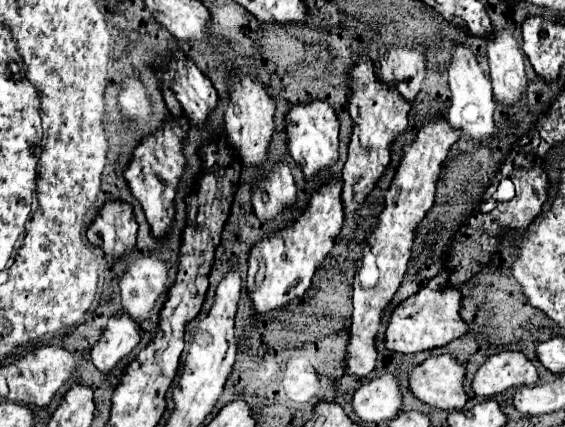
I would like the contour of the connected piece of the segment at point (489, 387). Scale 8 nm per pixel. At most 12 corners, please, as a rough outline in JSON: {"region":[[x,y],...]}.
{"region":[[522,352],[490,356],[472,388],[492,398],[508,388],[538,382],[538,370]]}

